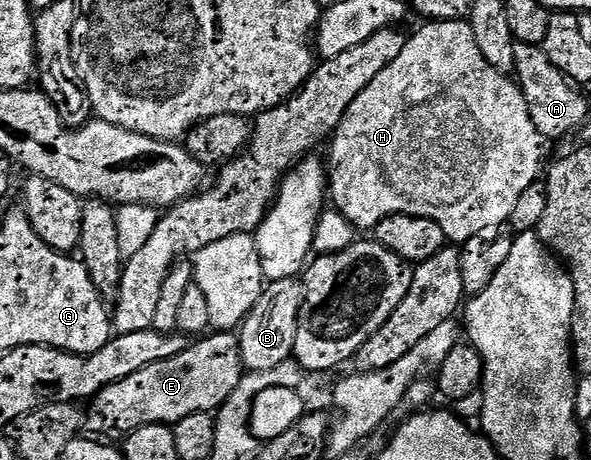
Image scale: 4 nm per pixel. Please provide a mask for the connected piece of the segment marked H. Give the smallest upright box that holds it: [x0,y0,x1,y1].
[329,21,545,244]

